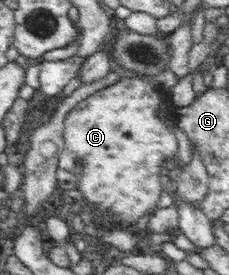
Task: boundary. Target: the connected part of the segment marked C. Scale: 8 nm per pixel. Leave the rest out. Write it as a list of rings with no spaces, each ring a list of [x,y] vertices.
[[[121,77],[119,82],[100,89],[77,103],[65,119],[64,149],[59,157],[58,168],[69,173],[78,173],[79,180],[76,181],[75,188],[85,197],[85,201],[105,211],[109,227],[117,227],[119,223],[134,225],[135,221],[145,217],[149,211],[155,211],[163,193],[175,191],[177,179],[167,181],[165,185],[163,169],[169,157],[179,155],[179,145],[175,133],[171,131],[171,113],[169,125],[165,123],[165,119],[159,119],[159,111],[163,109],[163,101],[159,97],[161,93],[155,87],[147,85],[143,79]]]

